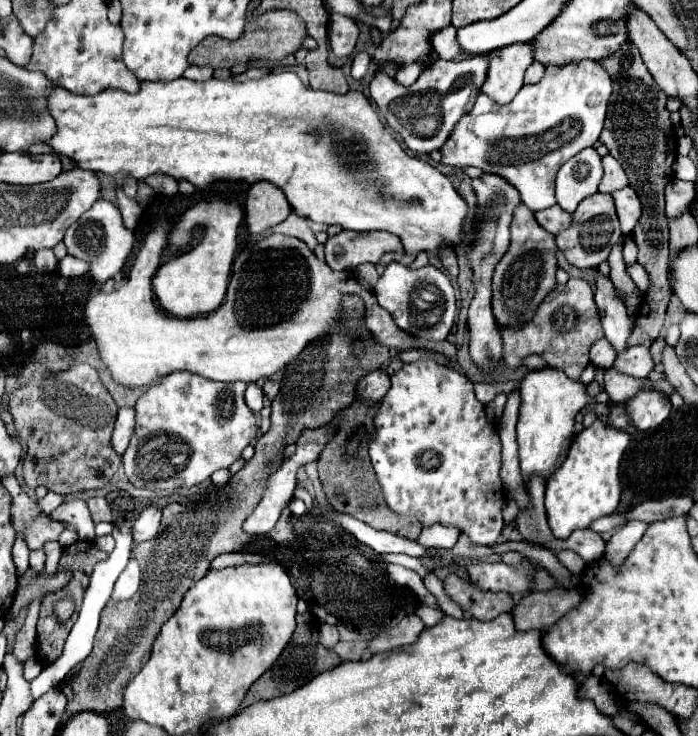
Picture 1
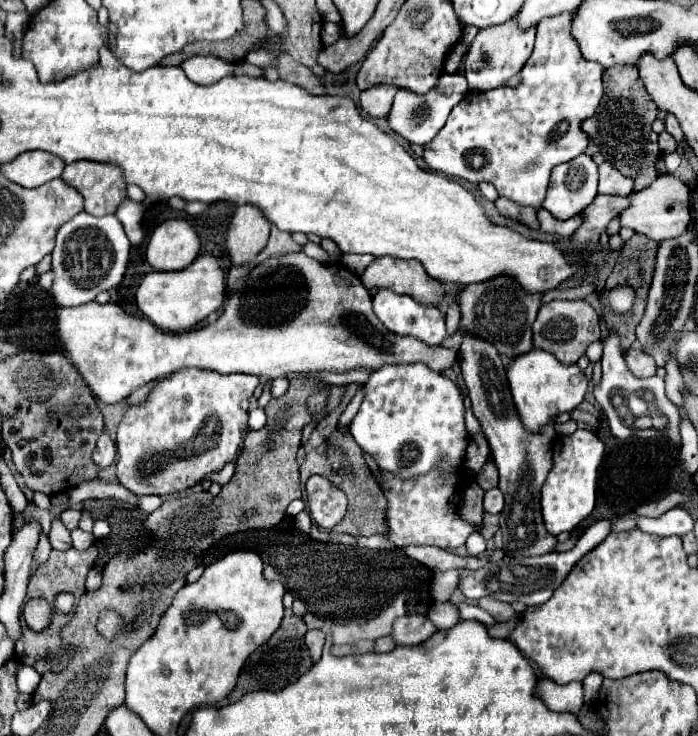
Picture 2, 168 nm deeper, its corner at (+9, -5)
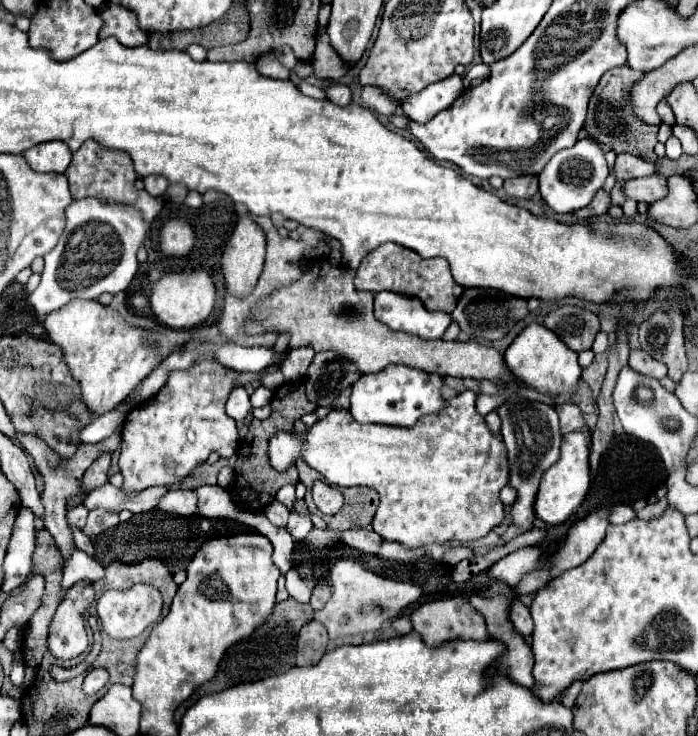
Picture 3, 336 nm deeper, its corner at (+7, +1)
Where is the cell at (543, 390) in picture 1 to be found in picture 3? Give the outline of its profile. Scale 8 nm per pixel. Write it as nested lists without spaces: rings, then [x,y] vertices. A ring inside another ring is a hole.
[[[532,322],[528,324],[506,348],[504,360],[510,366],[512,374],[522,382],[526,388],[534,388],[542,394],[560,394],[560,392],[574,392],[576,384],[580,382],[582,368],[578,364],[578,354],[570,350],[552,330],[546,330],[546,326]]]

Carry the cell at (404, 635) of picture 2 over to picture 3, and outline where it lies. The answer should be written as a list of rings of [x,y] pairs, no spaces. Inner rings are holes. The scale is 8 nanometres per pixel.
[[[452,596],[452,598],[422,604],[418,610],[412,612],[412,624],[414,624],[414,630],[424,638],[428,646],[442,646],[452,640],[488,640],[490,638],[484,616],[478,610],[474,610],[468,598],[464,596]]]

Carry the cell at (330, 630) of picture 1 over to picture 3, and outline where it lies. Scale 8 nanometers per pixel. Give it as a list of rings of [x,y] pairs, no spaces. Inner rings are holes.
[[[308,622],[302,626],[298,632],[298,642],[296,642],[296,666],[312,666],[316,664],[328,644],[328,632],[320,622]]]

